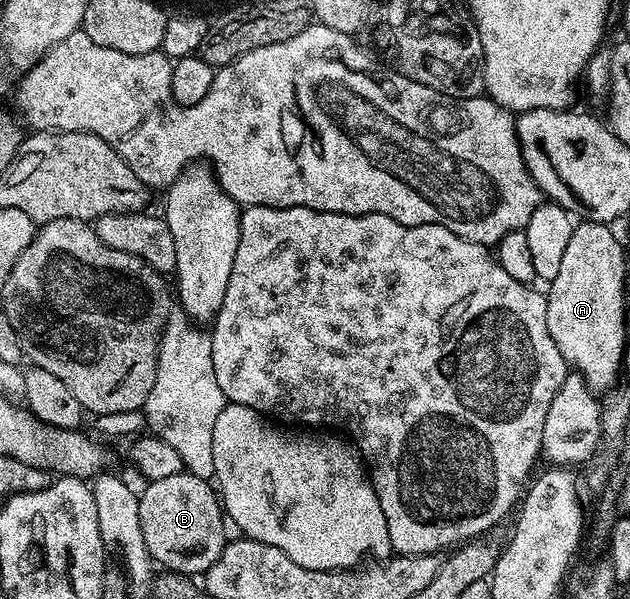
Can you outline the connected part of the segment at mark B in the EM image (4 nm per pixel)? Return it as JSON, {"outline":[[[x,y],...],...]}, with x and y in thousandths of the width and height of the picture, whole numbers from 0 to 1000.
{"outline":[[[290,788],[270,793],[265,800],[235,803],[227,823],[221,825],[219,866],[225,873],[225,896],[232,900],[232,913],[238,920],[243,938],[249,945],[262,943],[262,952],[290,960],[322,960],[330,948],[352,927],[359,908],[356,876],[359,858],[344,818],[322,796],[310,796],[306,790]]]}

